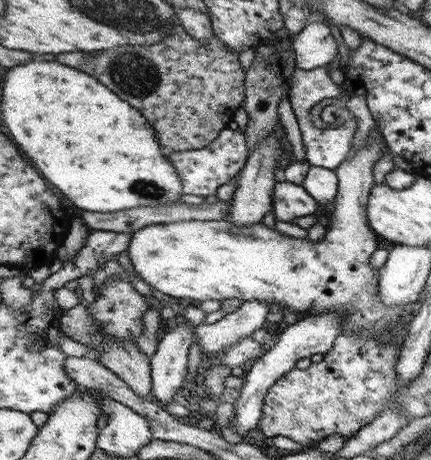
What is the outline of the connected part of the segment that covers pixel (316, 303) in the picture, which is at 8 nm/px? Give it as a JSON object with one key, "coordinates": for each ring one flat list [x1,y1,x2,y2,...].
{"coordinates":[[377,126,377,128,371,132,371,136,367,138,367,144,360,150,357,150,357,152,352,153,352,155,345,161,342,161,342,164,336,168,339,185,337,188,337,195,333,200,334,212,332,212,330,227,327,228,323,240,321,241,312,242,309,241,308,237,295,238,281,234,276,231,275,228,271,229,269,226,266,226,262,221,254,223,253,225,248,225,247,227,235,227,234,223,225,220,181,220,180,222,165,222,164,224,151,224,150,226,145,226,144,228,140,228,140,230,136,230,135,233,132,233,127,251,133,267,142,280,146,281,152,288,177,299,192,299,198,300,201,303,207,300,226,301,228,299,242,299,244,302,264,301,268,306,274,303,279,307,286,307,294,311,294,313,297,313,300,317,311,316,315,313,324,313,324,311,336,311,336,313,340,313,342,317,344,317,343,334,362,331,364,337,374,335,374,337,378,337,378,339,385,339,390,332,394,332,394,330,400,327,402,318,407,317,407,313,411,311,411,308,400,306,400,304,398,304,398,306,386,306,386,304,378,302,378,295,376,295,376,293,378,293,379,288,379,270,370,265,370,256,376,252,378,241,376,241,376,232,374,232,373,227,370,226,369,216,367,215,367,202,369,202,369,196,375,184,373,177,374,165,385,155,383,154,384,143,386,143,384,141,384,136,381,134,379,126]]}

